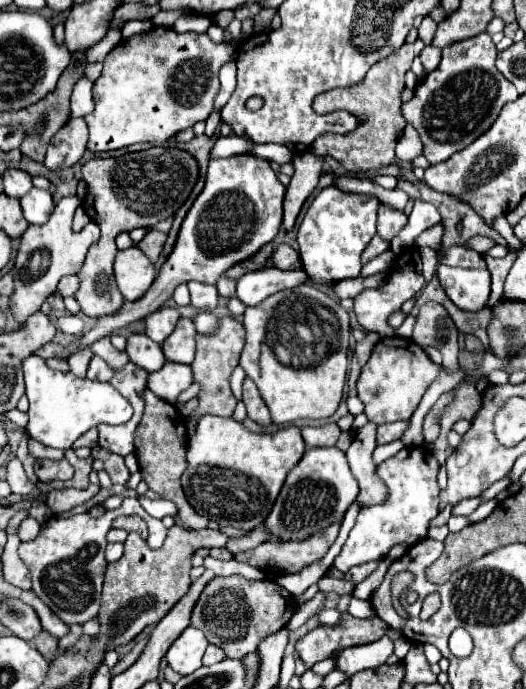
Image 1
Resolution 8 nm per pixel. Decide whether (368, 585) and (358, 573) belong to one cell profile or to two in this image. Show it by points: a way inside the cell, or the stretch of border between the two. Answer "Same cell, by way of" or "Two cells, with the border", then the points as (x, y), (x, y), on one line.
Two cells, with the border (355, 585), (365, 580), (365, 578), (367, 578), (369, 574), (372, 574), (379, 567), (380, 561)

